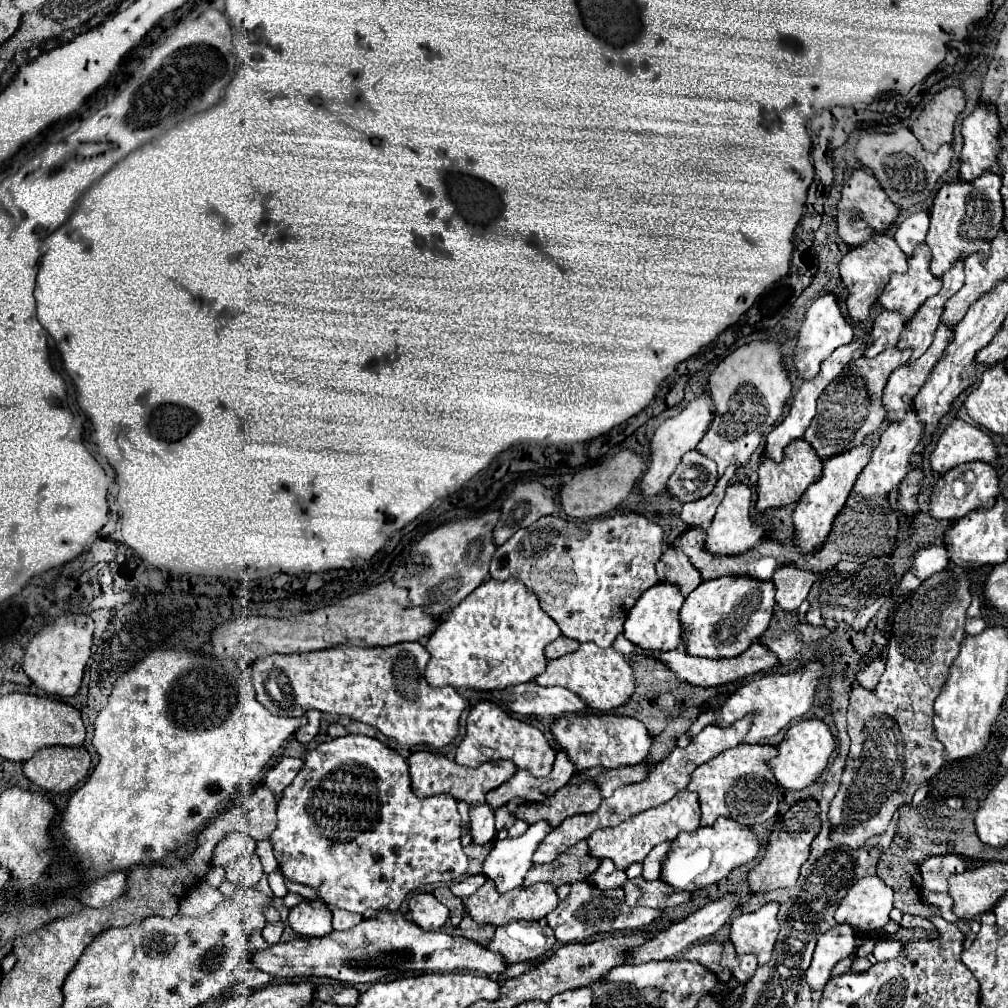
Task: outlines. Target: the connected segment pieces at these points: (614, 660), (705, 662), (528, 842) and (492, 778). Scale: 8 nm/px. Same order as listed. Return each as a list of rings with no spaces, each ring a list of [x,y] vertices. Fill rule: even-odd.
[[[594,642],[580,644],[580,648],[562,658],[550,660],[544,674],[536,678],[540,686],[562,686],[580,694],[594,710],[612,710],[622,706],[634,692],[634,676],[628,658],[614,648],[600,648]]]
[[[686,634],[682,636],[682,644],[676,648],[676,650],[668,650],[668,652],[652,652],[652,656],[656,660],[660,660],[662,664],[666,664],[674,674],[676,678],[684,680],[684,682],[690,682],[690,684],[696,684],[696,686],[720,686],[720,684],[726,684],[726,682],[734,682],[738,678],[746,678],[746,676],[752,676],[756,672],[762,672],[762,670],[770,670],[772,666],[778,664],[778,658],[774,656],[774,652],[770,652],[766,646],[762,646],[760,642],[754,642],[746,652],[742,652],[742,656],[736,656],[736,658],[730,658],[730,660],[710,660],[710,658],[696,658],[696,656],[690,656],[686,652],[686,642],[684,642]]]
[[[540,820],[538,824],[532,824],[522,836],[496,840],[484,862],[484,876],[496,882],[498,892],[508,892],[524,882],[526,872],[534,864],[532,858],[538,850],[538,844],[550,832],[550,824]]]
[[[418,750],[408,758],[410,764],[410,778],[412,778],[412,786],[414,792],[418,792],[418,796],[434,796],[434,794],[442,794],[448,792],[458,800],[466,800],[470,806],[476,804],[484,804],[486,802],[486,794],[500,786],[502,782],[506,782],[514,772],[514,764],[510,764],[510,760],[498,760],[498,762],[490,762],[490,764],[480,764],[478,768],[466,768],[460,766],[458,762],[436,754],[436,752],[428,752],[428,750]]]

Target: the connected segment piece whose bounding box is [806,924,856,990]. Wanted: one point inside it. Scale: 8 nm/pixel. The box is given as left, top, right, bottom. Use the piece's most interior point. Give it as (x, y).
(837, 943)

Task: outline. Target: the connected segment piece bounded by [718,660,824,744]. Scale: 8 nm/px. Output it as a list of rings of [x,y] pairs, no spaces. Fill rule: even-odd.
[[[812,660],[806,666],[788,672],[788,674],[768,674],[768,676],[756,676],[752,678],[748,684],[744,684],[742,688],[738,688],[728,700],[726,704],[720,708],[720,718],[718,724],[728,726],[732,722],[736,722],[738,718],[742,718],[748,712],[754,712],[754,724],[746,736],[748,744],[760,742],[762,738],[772,738],[776,732],[784,730],[794,718],[802,718],[814,704],[814,696],[816,696],[816,688],[820,684],[824,676],[824,664],[820,660]]]

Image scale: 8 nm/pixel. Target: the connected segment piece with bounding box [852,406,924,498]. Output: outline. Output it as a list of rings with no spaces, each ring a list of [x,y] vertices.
[[[910,406],[906,410],[906,416],[902,420],[894,420],[894,424],[888,424],[888,428],[880,436],[878,446],[872,452],[870,462],[860,472],[856,486],[852,490],[852,496],[872,498],[878,494],[888,494],[892,488],[896,488],[904,480],[904,476],[910,472],[910,456],[912,456],[916,444],[920,444],[922,432],[924,432],[924,424],[918,420],[914,406]]]

